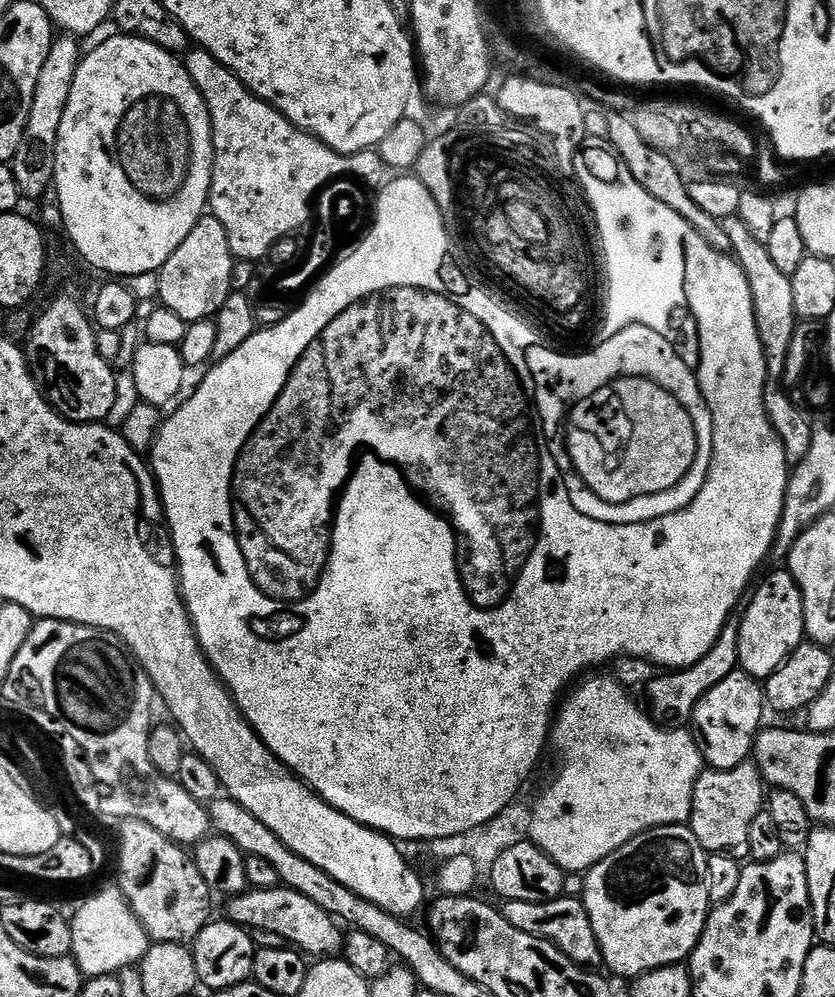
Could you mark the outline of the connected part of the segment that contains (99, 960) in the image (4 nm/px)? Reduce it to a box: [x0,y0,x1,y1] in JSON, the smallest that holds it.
[70,887,150,978]

